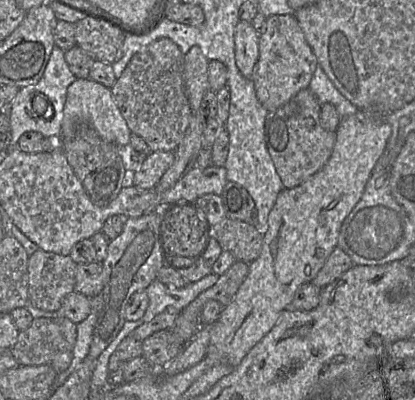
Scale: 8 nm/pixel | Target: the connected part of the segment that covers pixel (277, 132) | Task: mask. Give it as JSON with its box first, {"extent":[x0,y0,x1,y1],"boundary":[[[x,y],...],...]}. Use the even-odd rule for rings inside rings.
{"extent":[264,88,336,188],"boundary":[[[305,88],[287,103],[269,111],[264,126],[268,152],[285,188],[293,188],[319,171],[331,156],[336,131],[327,131],[320,124],[321,104],[315,95]]]}

